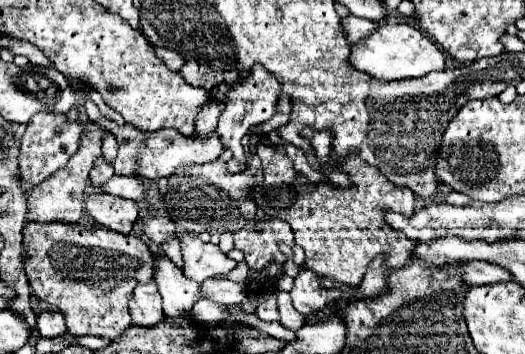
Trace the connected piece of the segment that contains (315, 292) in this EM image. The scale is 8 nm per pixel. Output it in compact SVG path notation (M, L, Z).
M302 268L294 280L292 304L304 316L314 314L328 304L328 290L322 286L322 280L308 268Z

